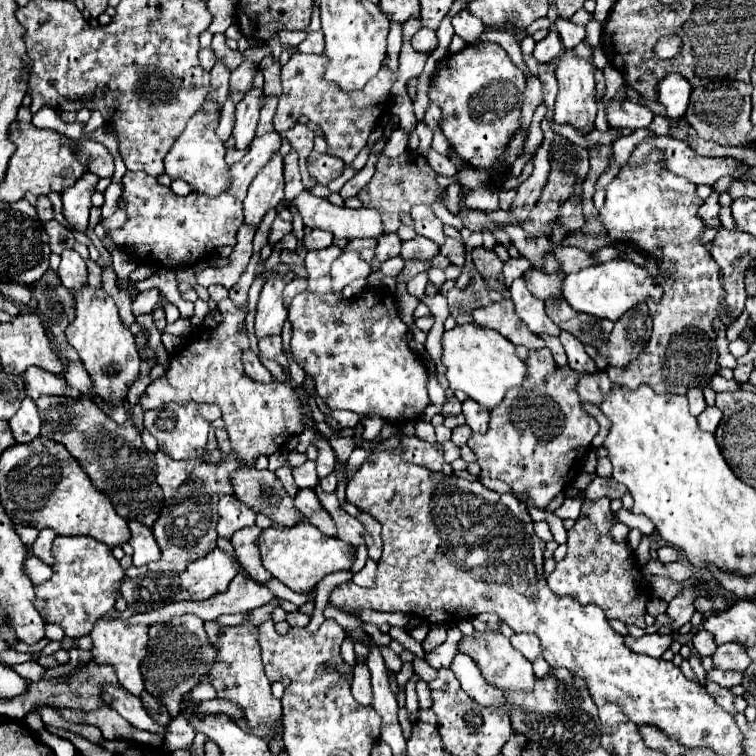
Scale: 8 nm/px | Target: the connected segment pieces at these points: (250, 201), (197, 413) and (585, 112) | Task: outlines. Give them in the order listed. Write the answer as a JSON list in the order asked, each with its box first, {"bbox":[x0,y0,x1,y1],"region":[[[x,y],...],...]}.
[{"bbox":[244,152,284,226],"region":[[[278,152],[272,160],[256,174],[244,200],[244,224],[258,226],[270,208],[278,208],[284,200],[284,176],[282,176],[282,154]]]},{"bbox":[144,402,220,460],"region":[[[174,402],[166,404],[160,410],[148,410],[144,414],[144,428],[158,440],[158,446],[164,454],[168,454],[174,460],[188,460],[196,458],[196,450],[206,446],[210,422],[220,418],[220,408],[216,404],[184,404],[178,406]]]},{"bbox":[554,50,596,136],"region":[[[564,50],[558,58],[558,68],[556,68],[556,78],[560,84],[560,92],[556,96],[556,114],[554,122],[556,124],[570,124],[576,132],[582,136],[590,134],[594,130],[594,118],[596,118],[596,84],[594,84],[594,68],[590,60],[574,56],[572,50]]]}]

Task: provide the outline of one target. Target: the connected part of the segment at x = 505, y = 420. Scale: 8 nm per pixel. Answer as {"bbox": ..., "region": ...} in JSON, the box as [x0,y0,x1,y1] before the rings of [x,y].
{"bbox":[468,348,598,508],"region":[[[548,348],[530,350],[526,358],[526,380],[518,388],[510,388],[506,392],[502,404],[492,408],[490,426],[486,434],[472,434],[468,438],[468,446],[478,458],[482,468],[480,478],[498,478],[510,484],[514,494],[528,494],[538,508],[546,508],[548,502],[574,480],[576,470],[582,468],[582,460],[592,444],[592,438],[598,434],[598,422],[584,412],[582,400],[576,392],[576,384],[580,380],[578,372],[570,368],[556,366],[552,352]]]}

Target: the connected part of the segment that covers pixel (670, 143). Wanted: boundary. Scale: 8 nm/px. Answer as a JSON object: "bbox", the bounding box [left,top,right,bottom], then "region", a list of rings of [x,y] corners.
{"bbox":[630,136,742,186],"region":[[[654,136],[636,146],[630,156],[630,164],[640,164],[650,154],[652,148],[664,148],[666,154],[666,168],[676,176],[690,178],[696,184],[712,186],[722,176],[732,176],[740,166],[742,160],[736,158],[708,158],[696,154],[686,142],[674,140],[670,136]]]}

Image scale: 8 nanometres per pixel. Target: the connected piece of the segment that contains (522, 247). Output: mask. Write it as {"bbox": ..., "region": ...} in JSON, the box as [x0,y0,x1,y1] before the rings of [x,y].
{"bbox":[512,228,552,268],"region":[[[516,228],[512,230],[512,242],[514,242],[516,248],[520,250],[520,254],[524,254],[524,256],[532,262],[534,268],[542,268],[544,254],[546,254],[548,248],[552,246],[552,242],[546,240],[546,238],[538,238],[536,242],[534,242],[534,240],[528,242],[528,240],[522,236],[522,232],[516,230]]]}

